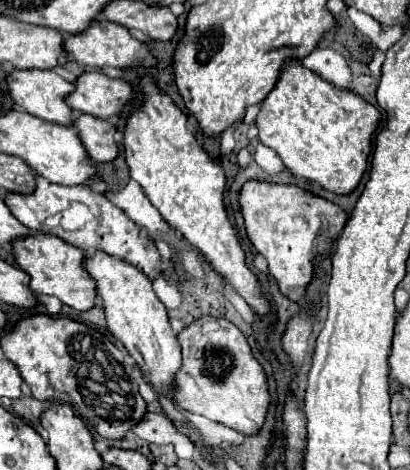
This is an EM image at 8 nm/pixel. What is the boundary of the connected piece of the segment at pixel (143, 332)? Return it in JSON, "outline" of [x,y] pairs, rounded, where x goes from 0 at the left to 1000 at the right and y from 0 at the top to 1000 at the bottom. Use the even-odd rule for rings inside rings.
{"outline":[[[227,540],[202,553],[207,574],[237,600],[237,626],[251,638],[251,660],[261,672],[266,706],[300,728],[315,753],[329,762],[339,783],[363,796],[363,809],[388,826],[398,838],[422,813],[422,800],[441,783],[441,740],[432,715],[412,694],[407,655],[383,634],[373,617],[373,600],[344,583],[329,566],[295,557],[295,549],[266,549],[266,540]]]}

